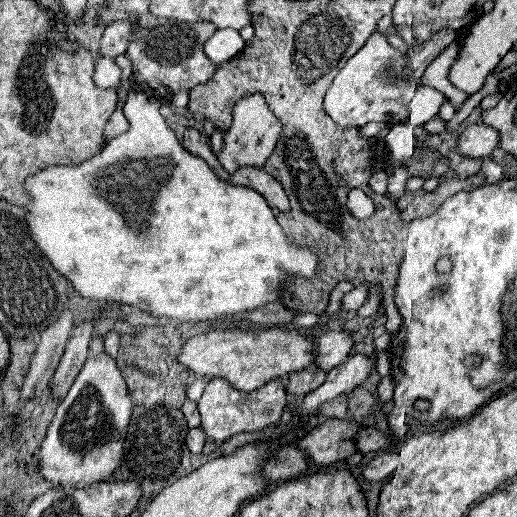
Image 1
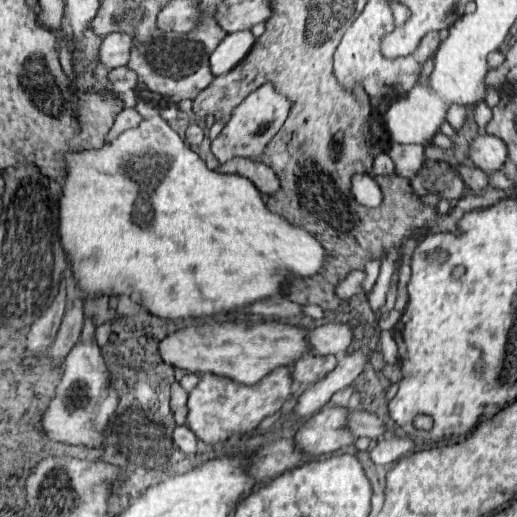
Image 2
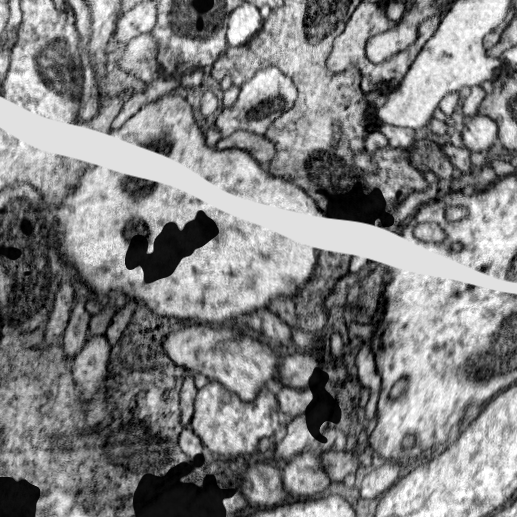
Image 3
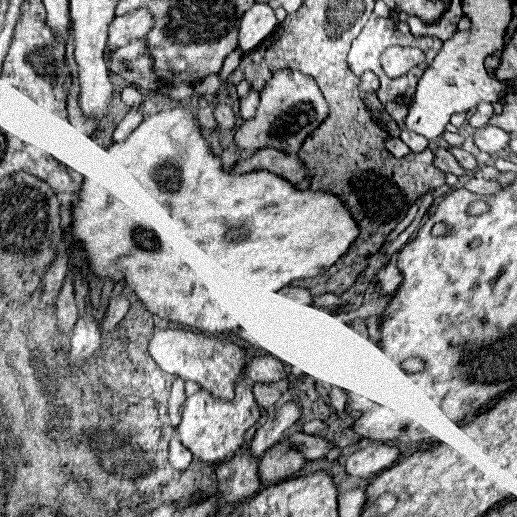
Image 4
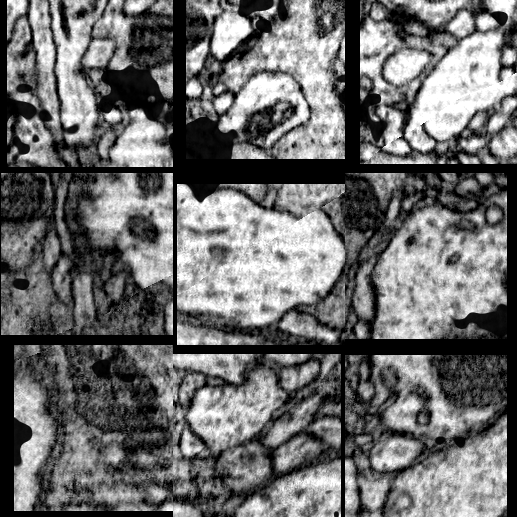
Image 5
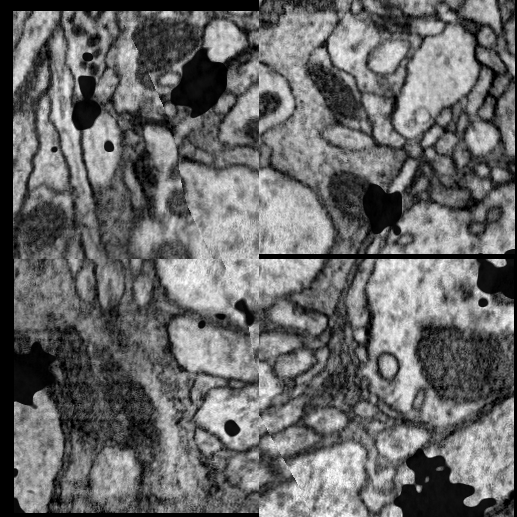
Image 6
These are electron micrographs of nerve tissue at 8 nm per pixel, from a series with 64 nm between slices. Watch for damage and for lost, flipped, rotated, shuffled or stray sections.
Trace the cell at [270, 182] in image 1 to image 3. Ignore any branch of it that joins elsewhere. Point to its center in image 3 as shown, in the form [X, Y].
[263, 152]

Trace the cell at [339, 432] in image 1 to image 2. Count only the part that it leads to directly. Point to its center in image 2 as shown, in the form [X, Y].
[328, 431]

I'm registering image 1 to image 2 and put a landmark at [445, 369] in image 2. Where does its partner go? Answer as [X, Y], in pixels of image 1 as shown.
[442, 360]

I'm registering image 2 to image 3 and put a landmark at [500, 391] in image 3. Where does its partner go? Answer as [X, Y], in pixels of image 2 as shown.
[510, 401]

